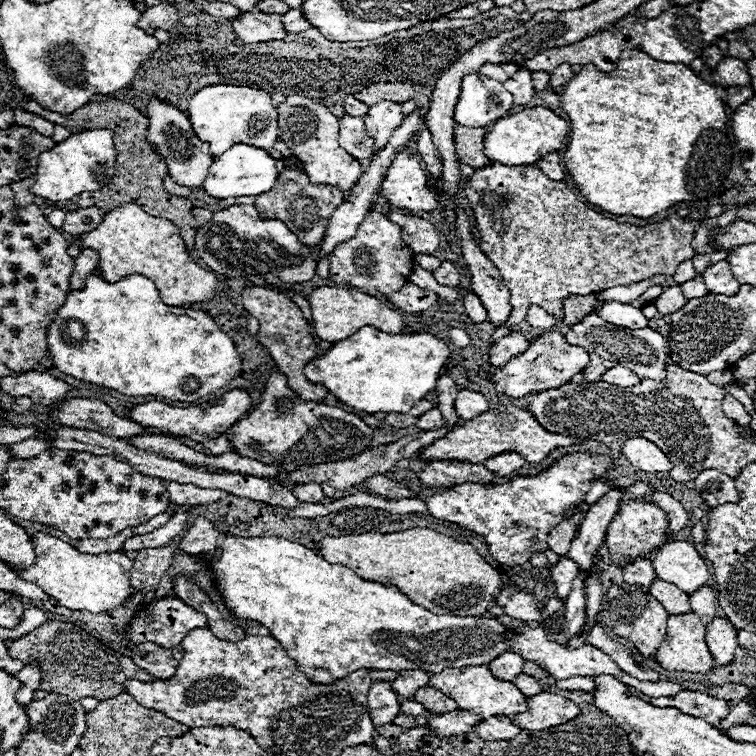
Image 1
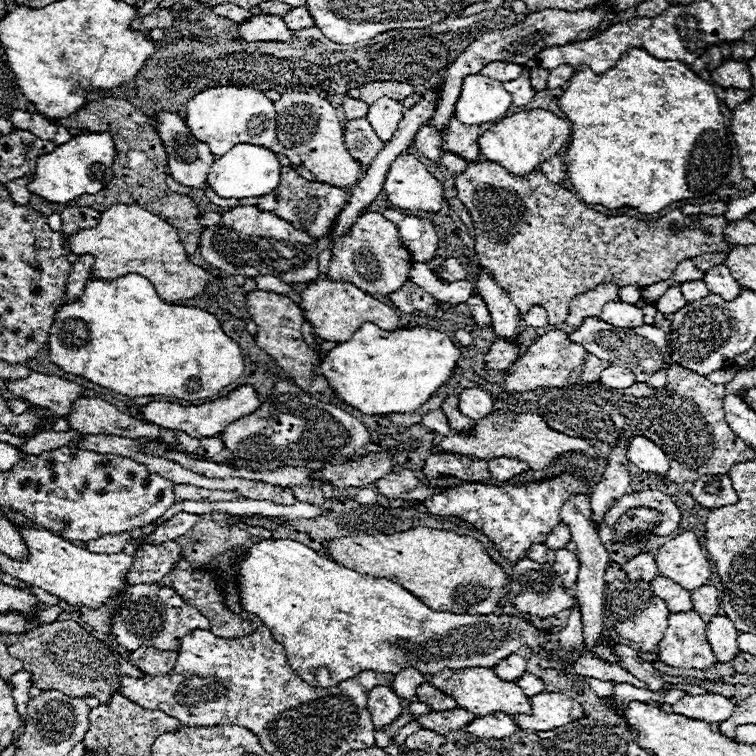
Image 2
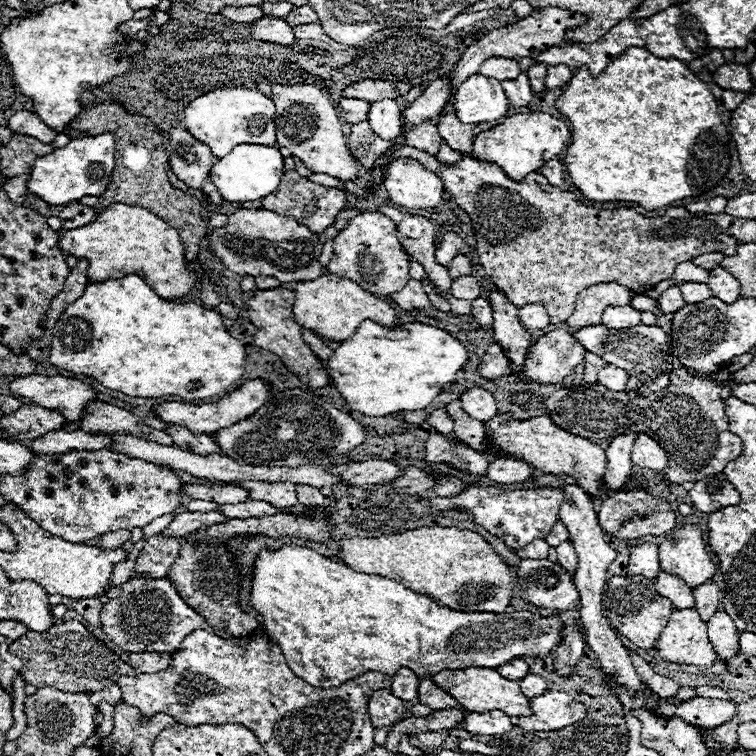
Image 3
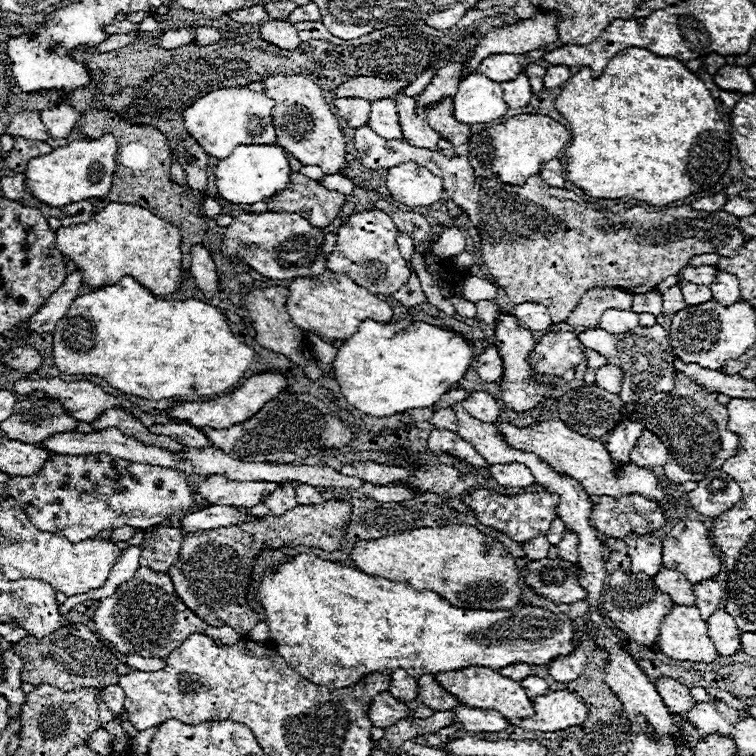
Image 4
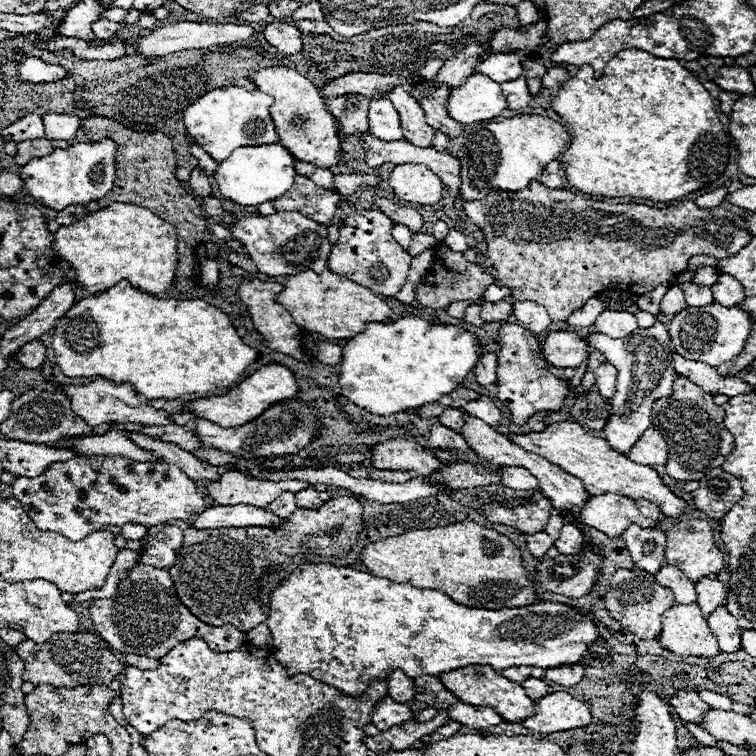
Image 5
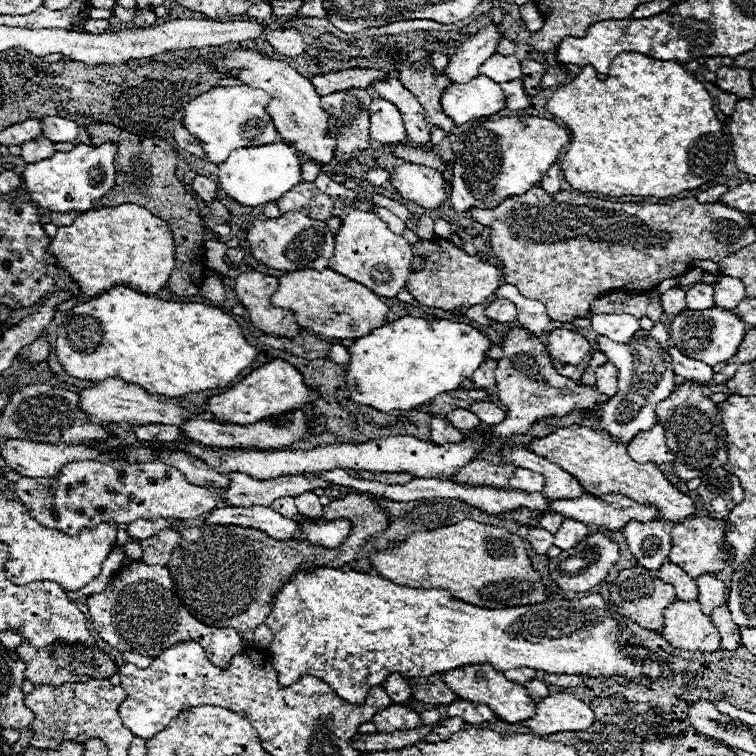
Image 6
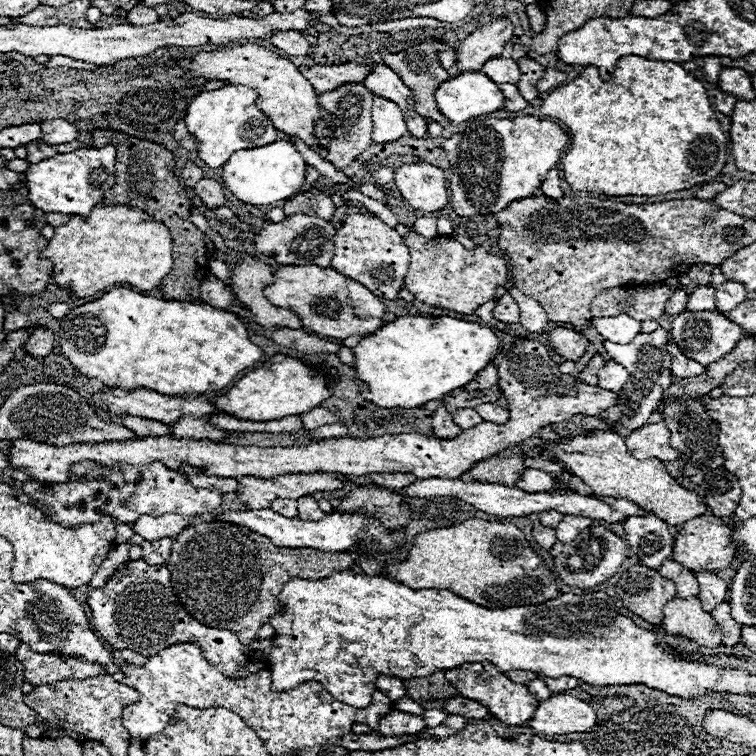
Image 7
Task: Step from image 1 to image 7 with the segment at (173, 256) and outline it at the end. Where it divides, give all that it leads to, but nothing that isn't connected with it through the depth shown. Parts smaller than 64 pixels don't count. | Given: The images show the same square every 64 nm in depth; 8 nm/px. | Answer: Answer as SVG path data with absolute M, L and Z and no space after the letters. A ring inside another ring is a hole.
M96 206L90 220L72 216L68 224L56 226L54 238L44 246L40 258L50 258L54 262L52 280L58 288L68 290L74 298L88 298L100 290L114 286L134 286L138 290L154 290L160 286L162 278L172 270L172 238L164 224L154 222L138 208L128 206Z

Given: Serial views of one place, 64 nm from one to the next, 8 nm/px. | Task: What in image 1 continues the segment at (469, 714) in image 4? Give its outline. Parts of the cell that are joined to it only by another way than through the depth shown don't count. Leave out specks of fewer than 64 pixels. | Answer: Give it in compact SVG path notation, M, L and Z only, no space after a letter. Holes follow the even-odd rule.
M490 716L490 718L482 720L480 724L476 724L472 728L472 732L476 732L482 740L494 742L494 740L510 740L510 738L514 738L520 732L520 728L514 726L508 716Z

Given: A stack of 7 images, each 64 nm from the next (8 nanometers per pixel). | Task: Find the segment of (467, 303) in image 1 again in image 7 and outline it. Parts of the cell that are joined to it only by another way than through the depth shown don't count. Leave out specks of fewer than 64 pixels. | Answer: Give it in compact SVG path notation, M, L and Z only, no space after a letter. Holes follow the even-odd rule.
M504 294L498 298L496 302L496 308L492 312L492 316L504 324L516 324L518 322L518 314L520 314L520 308L516 304L516 300L510 296L510 294Z

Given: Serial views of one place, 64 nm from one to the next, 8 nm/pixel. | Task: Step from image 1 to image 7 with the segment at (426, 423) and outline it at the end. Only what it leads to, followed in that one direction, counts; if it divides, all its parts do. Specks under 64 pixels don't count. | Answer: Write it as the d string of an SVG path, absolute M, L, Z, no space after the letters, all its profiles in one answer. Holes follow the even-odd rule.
M460 408L460 410L452 412L452 416L454 416L454 422L456 422L462 430L472 428L472 426L478 426L478 424L482 422L482 418L480 418L480 416L476 414L476 410L472 410L472 408Z

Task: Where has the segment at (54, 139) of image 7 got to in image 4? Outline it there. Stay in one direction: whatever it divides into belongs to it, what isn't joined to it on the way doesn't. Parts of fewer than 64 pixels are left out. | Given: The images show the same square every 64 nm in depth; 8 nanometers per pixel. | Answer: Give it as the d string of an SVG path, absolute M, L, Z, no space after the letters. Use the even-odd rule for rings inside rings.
M62 102L56 110L40 112L40 120L46 124L52 138L68 138L78 122L78 112L70 108L70 102Z

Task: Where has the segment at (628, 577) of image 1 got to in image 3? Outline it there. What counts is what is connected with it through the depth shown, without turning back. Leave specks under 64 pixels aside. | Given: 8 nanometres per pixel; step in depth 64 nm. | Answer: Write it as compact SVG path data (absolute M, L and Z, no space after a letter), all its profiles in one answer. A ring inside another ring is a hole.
M642 542L632 546L630 552L630 562L628 562L628 574L636 576L648 576L656 578L660 572L660 558L658 558L658 544L652 542Z

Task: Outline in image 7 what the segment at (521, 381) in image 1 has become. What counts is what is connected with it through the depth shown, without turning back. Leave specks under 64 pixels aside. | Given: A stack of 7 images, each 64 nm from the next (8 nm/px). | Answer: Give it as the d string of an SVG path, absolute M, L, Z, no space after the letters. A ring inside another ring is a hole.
M556 328L550 332L550 346L554 348L556 354L564 356L564 360L580 360L582 354L586 352L586 346L588 346L588 340L574 332L574 330L568 330L568 328Z

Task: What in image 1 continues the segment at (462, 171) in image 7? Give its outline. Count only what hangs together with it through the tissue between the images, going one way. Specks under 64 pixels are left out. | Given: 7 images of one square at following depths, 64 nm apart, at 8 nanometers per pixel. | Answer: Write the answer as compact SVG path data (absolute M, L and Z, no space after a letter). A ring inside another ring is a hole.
M542 106L526 108L518 114L498 120L492 126L492 130L484 138L484 154L490 158L490 162L500 162L504 166L530 166L536 164L546 154L558 152L560 146L564 146L568 134L570 124L552 110Z

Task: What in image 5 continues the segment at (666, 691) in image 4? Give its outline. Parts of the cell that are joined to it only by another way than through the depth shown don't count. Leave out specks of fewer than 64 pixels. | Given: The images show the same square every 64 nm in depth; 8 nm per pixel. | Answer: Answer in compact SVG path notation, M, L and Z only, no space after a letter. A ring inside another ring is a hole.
M684 690L674 696L672 704L676 706L676 712L684 722L692 722L696 726L702 726L704 714L710 710L710 706L702 702L696 692L684 692Z

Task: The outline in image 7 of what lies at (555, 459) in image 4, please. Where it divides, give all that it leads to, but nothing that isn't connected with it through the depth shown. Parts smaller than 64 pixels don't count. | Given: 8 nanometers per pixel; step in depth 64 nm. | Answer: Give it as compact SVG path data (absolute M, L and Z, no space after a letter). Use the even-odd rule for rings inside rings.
M592 432L592 434L578 434L572 438L558 438L544 442L540 448L550 452L556 460L564 462L568 470L574 472L594 494L612 496L612 498L626 498L636 502L640 508L654 512L660 520L666 520L670 526L680 526L690 518L702 516L708 512L704 500L684 486L678 484L676 478L670 476L664 462L656 458L636 460L630 454L624 438L616 432Z

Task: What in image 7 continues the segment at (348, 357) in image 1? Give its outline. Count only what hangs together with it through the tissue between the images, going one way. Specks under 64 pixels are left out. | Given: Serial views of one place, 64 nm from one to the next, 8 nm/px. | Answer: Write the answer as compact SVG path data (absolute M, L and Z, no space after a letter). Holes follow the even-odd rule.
M402 316L384 324L374 334L364 336L362 342L352 350L356 356L356 374L362 382L366 382L366 390L362 392L364 400L370 400L380 408L420 408L428 400L438 400L444 394L470 384L474 376L484 370L498 352L502 352L502 342L488 326L476 322L466 322L450 316Z

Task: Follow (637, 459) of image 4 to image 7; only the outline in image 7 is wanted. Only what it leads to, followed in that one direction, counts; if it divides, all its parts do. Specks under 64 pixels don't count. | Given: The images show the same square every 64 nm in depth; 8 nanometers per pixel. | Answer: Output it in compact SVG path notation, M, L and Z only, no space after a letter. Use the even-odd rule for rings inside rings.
M664 420L656 424L646 424L630 432L624 440L626 444L630 444L630 450L634 452L634 456L638 456L638 460L654 456L662 462L670 462L680 456L680 452L670 446L670 430L666 428Z

